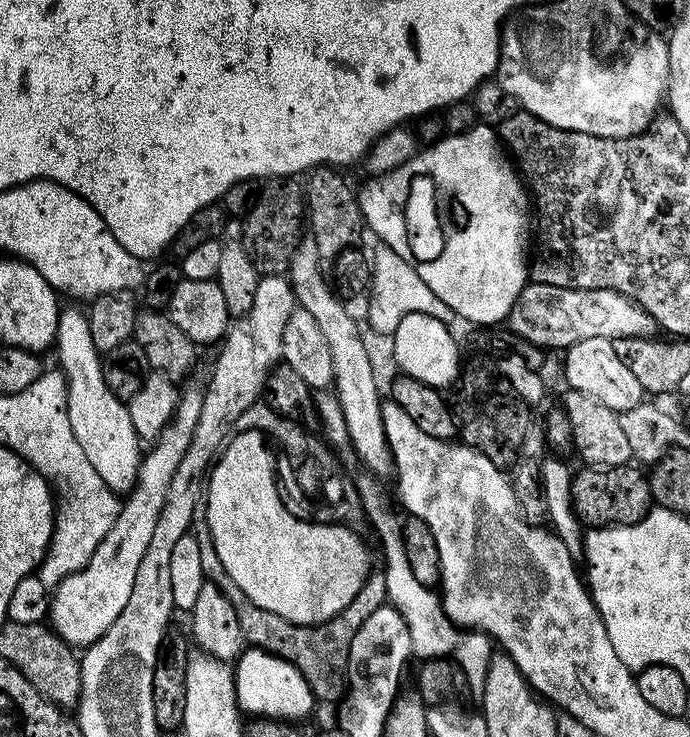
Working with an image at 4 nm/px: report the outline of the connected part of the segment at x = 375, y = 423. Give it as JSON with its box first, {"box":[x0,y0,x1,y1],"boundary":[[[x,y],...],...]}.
{"box":[286,234,393,477],"boundary":[[[310,234],[303,235],[297,243],[295,254],[291,258],[286,278],[295,294],[297,307],[309,311],[318,330],[322,332],[327,346],[330,347],[331,370],[334,397],[339,402],[347,432],[352,440],[353,455],[371,472],[373,477],[382,477],[393,473],[392,452],[385,438],[384,420],[381,418],[382,397],[378,394],[379,383],[373,374],[370,360],[361,344],[359,323],[356,324],[344,303],[331,288],[326,274],[320,268],[316,240]]]}

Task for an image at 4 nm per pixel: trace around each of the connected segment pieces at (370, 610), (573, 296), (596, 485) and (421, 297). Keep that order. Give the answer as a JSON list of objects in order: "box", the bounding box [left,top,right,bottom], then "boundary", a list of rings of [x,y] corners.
[{"box":[196,534,385,701],"boundary":[[[200,534],[196,536],[196,541],[198,551],[202,554],[204,579],[215,584],[232,604],[232,608],[236,611],[236,623],[240,626],[241,637],[251,647],[260,648],[294,665],[302,674],[302,678],[306,678],[317,701],[339,701],[346,688],[350,642],[358,632],[358,626],[362,626],[362,622],[366,622],[366,618],[370,618],[370,614],[374,614],[374,610],[378,610],[385,603],[385,581],[380,578],[369,579],[358,590],[353,600],[341,607],[337,616],[330,617],[323,624],[292,624],[290,621],[276,624],[277,618],[280,617],[278,614],[270,614],[254,606],[254,602],[250,602],[250,598],[246,598],[246,594],[242,594],[242,590],[234,586],[234,582],[228,577],[218,558],[218,550],[214,550],[212,539],[207,534]]]},{"box":[506,283,659,350],"boundary":[[[525,283],[506,321],[507,327],[531,344],[551,350],[567,350],[582,338],[613,338],[651,336],[659,331],[659,324],[644,308],[629,297],[609,288],[563,288],[549,284]]]},{"box":[572,466,653,529],"boundary":[[[584,466],[572,478],[572,508],[581,525],[589,529],[607,528],[618,524],[638,522],[650,510],[653,503],[648,477],[633,466],[605,468]]]},{"box":[367,243,457,335],"boundary":[[[377,243],[375,247],[376,249],[370,252],[372,283],[370,295],[367,297],[367,327],[374,329],[378,334],[392,335],[398,322],[402,322],[406,314],[430,314],[430,318],[438,318],[438,322],[449,326],[457,323],[456,312],[450,310],[450,306],[446,306],[446,302],[442,302],[442,298],[438,298],[438,294],[434,294],[434,290],[430,290],[430,286],[426,286],[426,282],[422,282],[422,278],[418,278],[412,267],[402,258],[398,258],[398,254],[394,254],[390,246]]]}]

